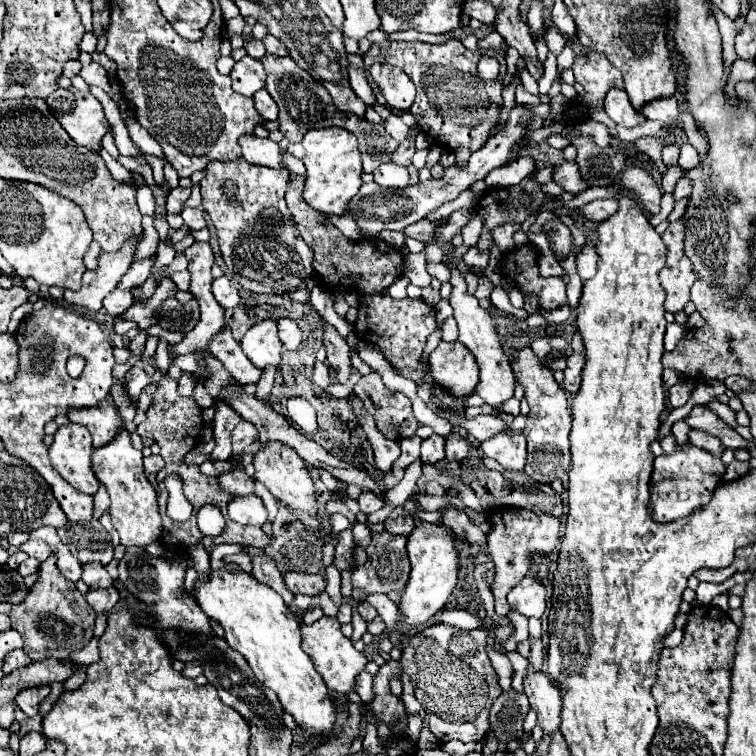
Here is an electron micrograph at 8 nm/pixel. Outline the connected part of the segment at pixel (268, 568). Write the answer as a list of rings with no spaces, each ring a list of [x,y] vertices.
[[[252,556],[252,566],[254,566],[254,572],[252,576],[260,582],[260,584],[266,584],[270,586],[272,590],[276,590],[284,602],[290,606],[294,602],[294,594],[290,594],[290,590],[286,588],[284,584],[284,578],[280,574],[280,570],[276,568],[276,562],[272,558],[266,558],[266,556]]]

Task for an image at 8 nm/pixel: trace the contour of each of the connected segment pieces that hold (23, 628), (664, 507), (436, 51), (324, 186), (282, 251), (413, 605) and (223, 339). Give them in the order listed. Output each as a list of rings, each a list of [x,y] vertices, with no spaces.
[[[54,554],[40,566],[40,578],[26,596],[22,604],[12,606],[10,612],[12,628],[18,630],[24,638],[24,652],[32,660],[58,658],[68,660],[74,650],[82,650],[92,640],[96,612],[84,600],[84,596],[76,590],[76,586],[58,574],[58,566],[54,566]]]
[[[676,444],[672,454],[662,454],[654,460],[654,472],[650,478],[650,512],[658,522],[674,522],[686,518],[696,506],[710,502],[716,486],[720,484],[726,466],[710,452],[686,444]]]
[[[452,38],[444,44],[382,40],[382,42],[370,46],[370,50],[364,54],[364,64],[366,64],[366,68],[370,68],[378,60],[380,64],[386,62],[386,64],[392,64],[392,66],[398,66],[400,70],[404,70],[410,76],[410,80],[416,84],[416,90],[418,90],[416,100],[412,104],[412,116],[416,118],[416,124],[420,126],[420,130],[434,142],[450,148],[456,156],[456,162],[466,162],[466,158],[470,158],[470,154],[474,150],[480,150],[486,144],[488,134],[498,124],[500,110],[502,110],[502,78],[506,74],[506,62],[502,60],[502,70],[496,80],[484,80],[478,76],[478,70],[476,70],[482,54],[490,54],[490,52],[466,50],[462,46],[462,42],[456,38]]]
[[[324,128],[324,130],[308,130],[304,134],[304,164],[306,164],[306,186],[304,200],[308,206],[322,214],[344,216],[348,210],[348,202],[358,194],[362,186],[362,158],[358,150],[356,136],[342,128]]]
[[[246,160],[210,162],[204,172],[206,176],[200,182],[202,206],[216,226],[220,252],[232,280],[246,290],[256,288],[258,294],[290,294],[306,288],[314,254],[300,238],[284,202],[290,172],[248,164]]]
[[[420,522],[414,532],[408,536],[408,558],[410,558],[410,578],[402,598],[398,602],[398,610],[402,612],[402,620],[394,628],[398,634],[408,634],[414,628],[426,624],[438,610],[442,610],[458,584],[460,574],[460,556],[456,548],[456,540],[452,532],[440,524]]]
[[[226,328],[222,334],[218,334],[218,338],[214,338],[214,342],[210,342],[210,352],[226,366],[226,370],[242,384],[254,384],[260,380],[262,370],[258,370],[248,358],[246,354],[242,354],[240,342],[236,342],[232,338],[230,328]]]

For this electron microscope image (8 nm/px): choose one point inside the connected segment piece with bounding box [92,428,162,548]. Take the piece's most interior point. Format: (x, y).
(134, 509)

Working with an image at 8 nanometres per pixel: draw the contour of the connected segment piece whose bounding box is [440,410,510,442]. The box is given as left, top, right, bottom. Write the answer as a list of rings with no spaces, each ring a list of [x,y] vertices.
[[[444,410],[440,416],[446,418],[452,426],[462,426],[462,428],[466,428],[468,434],[472,434],[478,442],[488,440],[488,438],[492,438],[494,434],[502,434],[502,432],[508,432],[508,430],[510,430],[510,426],[508,426],[502,418],[492,416],[492,414],[480,414],[480,416],[472,418],[472,420],[468,420],[466,416],[450,414],[450,412]]]

